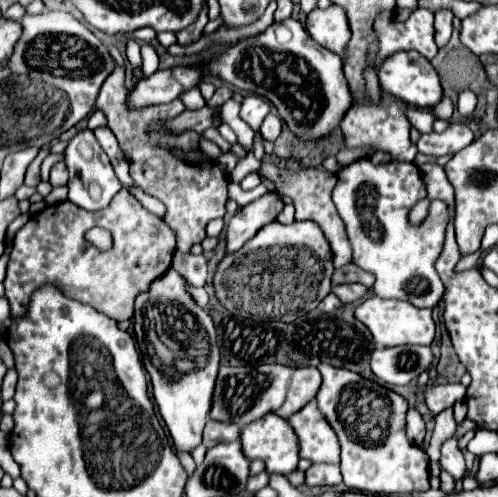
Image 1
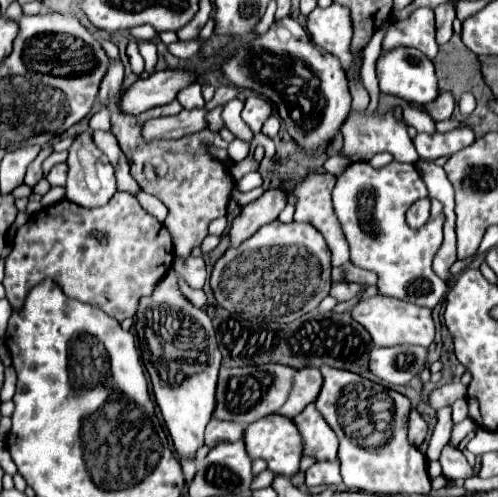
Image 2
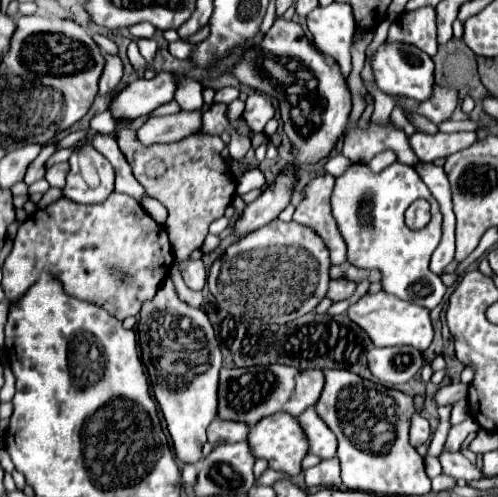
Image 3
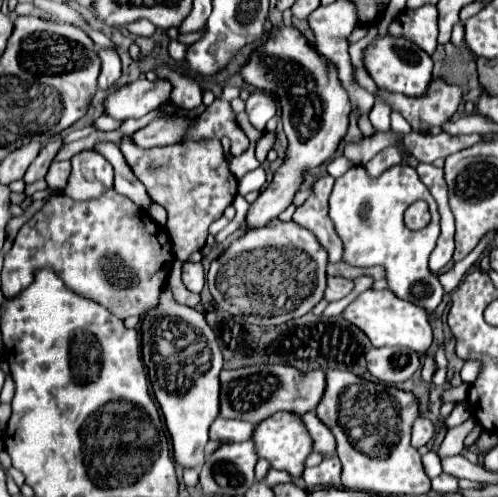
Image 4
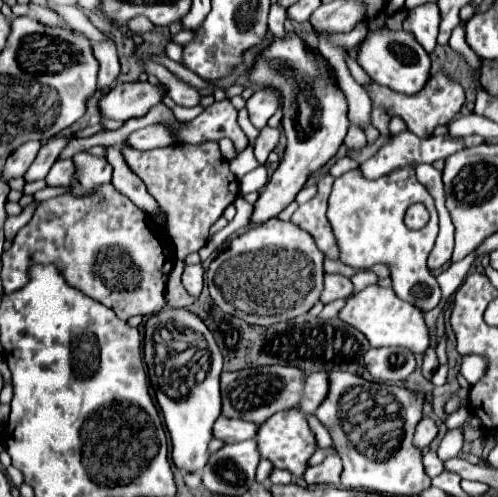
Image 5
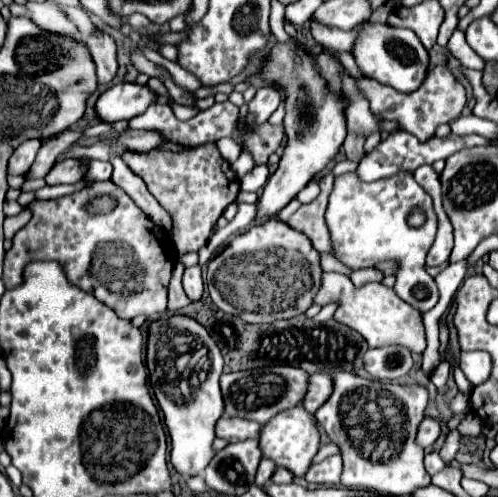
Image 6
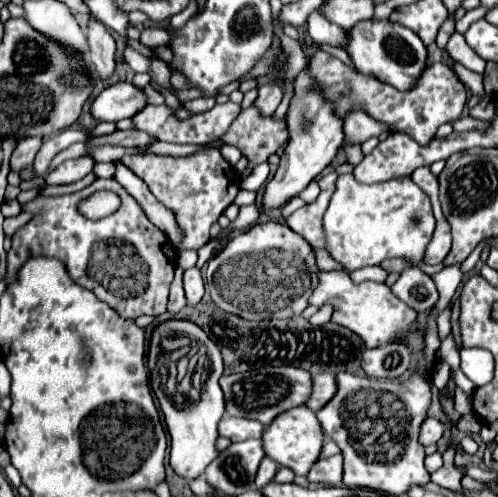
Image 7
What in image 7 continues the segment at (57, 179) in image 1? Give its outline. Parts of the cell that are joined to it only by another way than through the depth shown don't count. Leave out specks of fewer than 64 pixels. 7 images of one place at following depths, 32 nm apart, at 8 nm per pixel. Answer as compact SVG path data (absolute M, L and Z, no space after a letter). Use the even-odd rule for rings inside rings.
M90 156L66 160L56 170L52 170L44 180L46 180L46 184L72 184L72 182L82 180L92 170L92 164L94 164L94 160Z

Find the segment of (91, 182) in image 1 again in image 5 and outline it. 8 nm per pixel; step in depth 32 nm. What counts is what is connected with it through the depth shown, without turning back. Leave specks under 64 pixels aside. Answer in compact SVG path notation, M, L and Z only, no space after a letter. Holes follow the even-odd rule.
M80 152L74 158L74 180L70 182L72 196L90 196L102 184L112 182L112 166L106 158L90 152Z

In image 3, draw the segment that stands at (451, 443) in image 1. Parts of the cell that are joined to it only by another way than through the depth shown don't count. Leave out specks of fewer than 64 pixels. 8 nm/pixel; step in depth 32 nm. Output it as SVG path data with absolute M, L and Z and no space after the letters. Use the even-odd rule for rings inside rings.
M442 452L440 454L440 464L446 476L452 476L454 480L474 480L474 478L482 478L482 472L470 464L466 460L466 456L462 452Z

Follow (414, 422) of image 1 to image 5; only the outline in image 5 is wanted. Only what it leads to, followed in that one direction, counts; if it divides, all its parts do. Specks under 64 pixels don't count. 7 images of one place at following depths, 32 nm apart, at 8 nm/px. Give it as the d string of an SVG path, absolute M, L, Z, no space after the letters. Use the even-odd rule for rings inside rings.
M422 418L416 424L416 432L414 432L414 440L412 442L414 442L416 448L424 448L424 446L428 446L436 438L436 434L438 434L436 422L430 420L430 418Z

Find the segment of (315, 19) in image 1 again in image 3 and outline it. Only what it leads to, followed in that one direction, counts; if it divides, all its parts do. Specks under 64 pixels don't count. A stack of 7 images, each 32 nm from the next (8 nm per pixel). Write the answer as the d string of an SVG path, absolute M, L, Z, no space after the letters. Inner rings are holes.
M332 2L326 8L316 8L308 14L308 30L314 36L314 44L320 52L338 60L344 76L352 70L352 36L354 36L354 16L348 4Z

